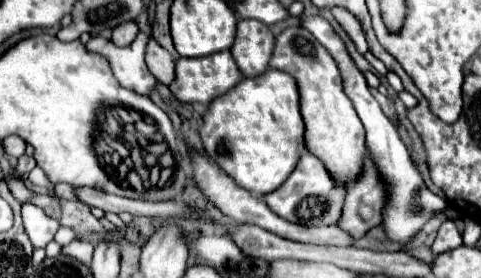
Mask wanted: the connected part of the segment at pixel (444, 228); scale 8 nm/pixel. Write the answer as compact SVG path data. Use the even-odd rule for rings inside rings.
M445 220L441 224L441 228L439 228L439 232L437 232L437 238L435 238L433 246L431 246L431 252L433 252L433 256L439 256L439 254L443 254L447 250L453 250L453 248L461 246L461 244L463 244L463 240L461 240L461 234L455 228L455 222Z

